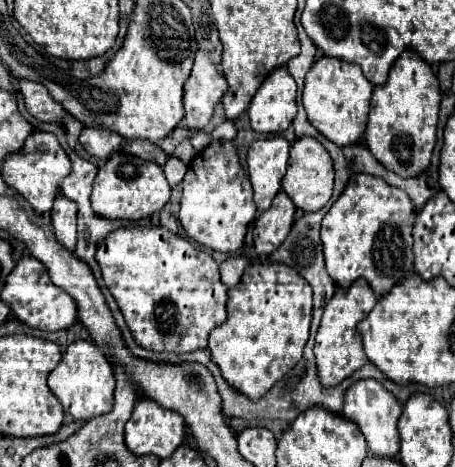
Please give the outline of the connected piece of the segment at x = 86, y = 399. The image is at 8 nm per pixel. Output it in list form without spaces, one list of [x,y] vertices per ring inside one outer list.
[[[85,340],[73,342],[65,350],[59,366],[49,374],[47,386],[53,392],[53,396],[61,402],[65,414],[73,420],[91,420],[109,414],[113,408],[113,390],[115,390],[113,368],[105,358],[105,354],[91,342]]]

